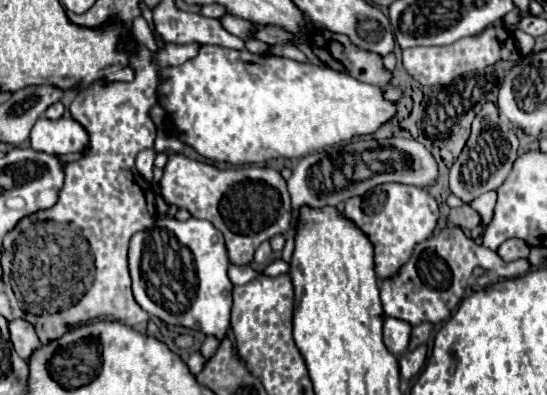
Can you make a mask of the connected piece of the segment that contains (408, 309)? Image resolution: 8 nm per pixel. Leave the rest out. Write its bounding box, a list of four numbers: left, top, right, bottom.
[379,226,531,326]

